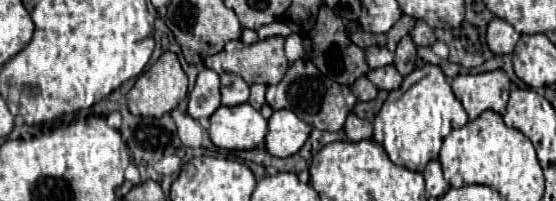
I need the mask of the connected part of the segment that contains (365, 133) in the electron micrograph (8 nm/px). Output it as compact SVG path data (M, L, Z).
M350 113L346 123L344 123L344 131L348 135L350 141L362 141L362 139L370 139L372 137L372 123L366 119L360 119L358 115Z

